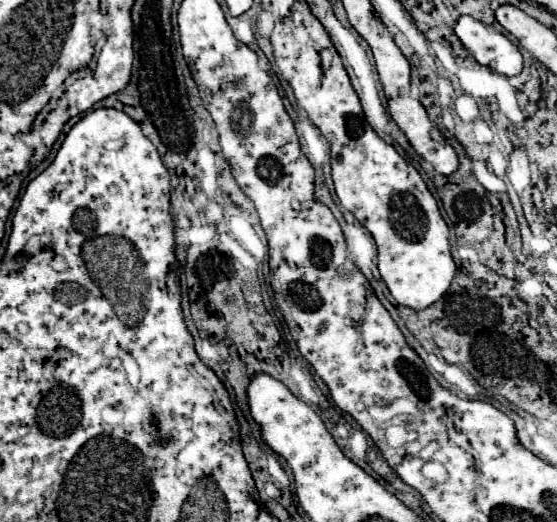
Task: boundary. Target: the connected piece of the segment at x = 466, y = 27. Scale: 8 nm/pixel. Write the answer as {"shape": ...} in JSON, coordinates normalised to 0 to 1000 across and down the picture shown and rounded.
{"shape":[[[828,31],[820,38],[817,65],[864,126],[874,126],[903,146],[932,142],[939,134],[932,92],[889,54],[871,50],[846,31]]]}

